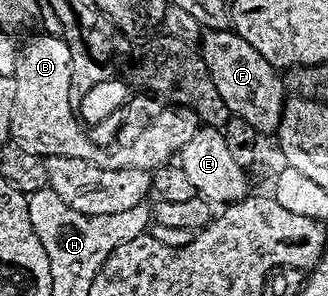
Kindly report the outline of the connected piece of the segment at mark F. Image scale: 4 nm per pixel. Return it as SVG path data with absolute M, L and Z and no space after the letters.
M231 29L207 31L202 38L202 53L206 68L214 80L214 88L218 88L222 100L226 100L229 115L246 120L246 124L254 124L254 128L264 136L268 136L271 130L272 133L279 131L286 91L277 67L271 66Z

